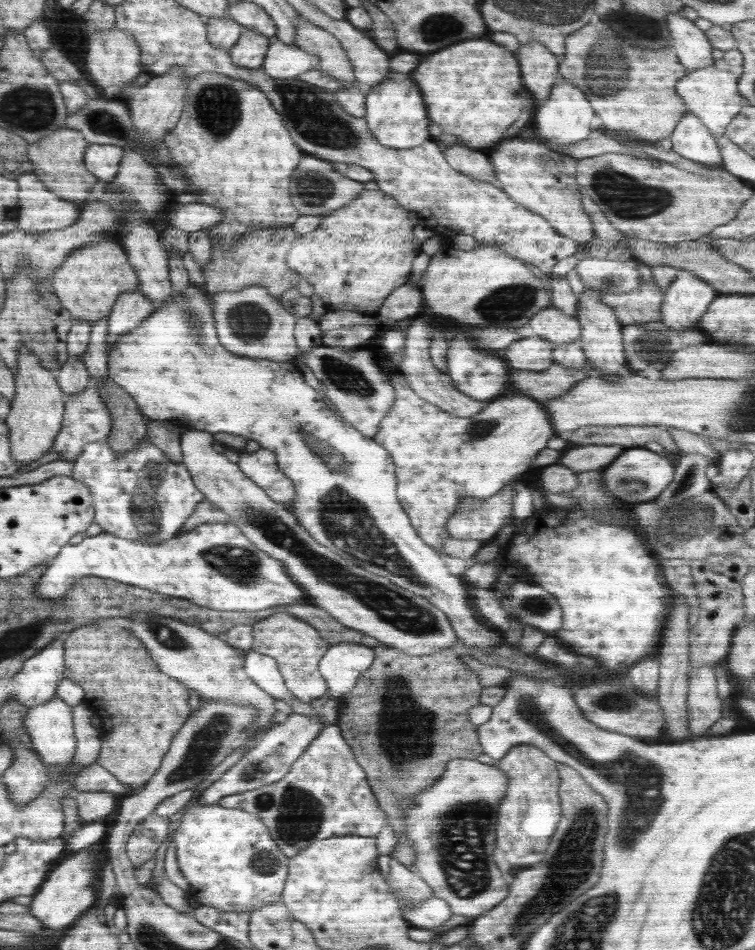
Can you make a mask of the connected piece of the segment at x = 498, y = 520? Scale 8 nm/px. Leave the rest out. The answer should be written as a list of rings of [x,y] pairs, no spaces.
[[[524,480],[510,482],[486,500],[462,498],[458,512],[446,520],[448,536],[484,543],[494,541],[500,528],[513,520],[512,499],[522,485],[526,485]]]

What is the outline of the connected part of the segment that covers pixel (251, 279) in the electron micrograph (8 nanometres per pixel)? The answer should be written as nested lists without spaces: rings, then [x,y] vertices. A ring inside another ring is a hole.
[[[292,226],[280,228],[280,230],[252,230],[248,234],[242,234],[239,242],[232,248],[224,250],[217,241],[212,241],[211,260],[205,268],[202,268],[206,279],[206,292],[208,296],[220,292],[243,290],[250,286],[264,288],[270,296],[278,300],[287,292],[298,288],[299,280],[285,265],[286,253],[300,235]]]

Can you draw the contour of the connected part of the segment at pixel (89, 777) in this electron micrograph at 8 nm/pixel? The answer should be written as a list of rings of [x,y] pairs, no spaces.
[[[97,762],[83,769],[75,779],[76,794],[80,792],[112,792],[112,794],[128,795],[138,792],[138,790],[142,790],[142,788],[134,789],[123,785]]]

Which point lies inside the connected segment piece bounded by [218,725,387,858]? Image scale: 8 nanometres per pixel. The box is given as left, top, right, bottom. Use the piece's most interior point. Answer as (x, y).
(326, 794)

